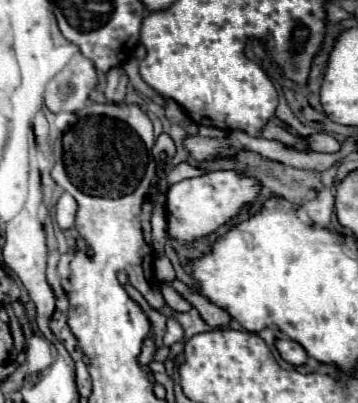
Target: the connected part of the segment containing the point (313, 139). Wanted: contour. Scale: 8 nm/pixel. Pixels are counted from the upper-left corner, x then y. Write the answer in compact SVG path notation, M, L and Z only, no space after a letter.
M325 132L311 134L311 136L305 138L305 142L307 142L307 146L309 146L313 152L337 152L337 150L341 148L341 144L339 144L333 136L329 136L329 134L325 134Z

